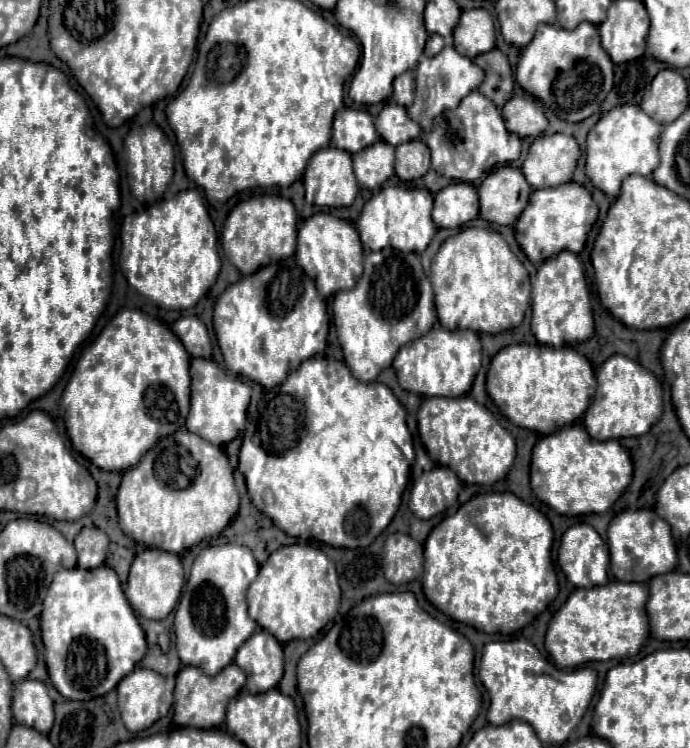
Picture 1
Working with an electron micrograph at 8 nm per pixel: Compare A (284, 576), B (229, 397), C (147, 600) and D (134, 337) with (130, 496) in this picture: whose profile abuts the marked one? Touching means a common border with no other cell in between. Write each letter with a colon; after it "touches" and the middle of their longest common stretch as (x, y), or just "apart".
A: apart
B: touches (203, 438)
C: touches (163, 549)
D: touches (153, 447)

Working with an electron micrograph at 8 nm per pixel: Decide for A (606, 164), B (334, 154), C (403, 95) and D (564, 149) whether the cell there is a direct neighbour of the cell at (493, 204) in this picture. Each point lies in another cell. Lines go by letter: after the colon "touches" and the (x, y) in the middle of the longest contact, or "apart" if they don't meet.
A: apart
B: apart
C: apart
D: touches (526, 179)

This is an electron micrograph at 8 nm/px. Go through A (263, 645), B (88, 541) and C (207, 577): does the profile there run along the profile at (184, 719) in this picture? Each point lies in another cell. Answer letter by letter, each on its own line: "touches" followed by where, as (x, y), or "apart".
A: touches (243, 672)
B: apart
C: touches (204, 671)

